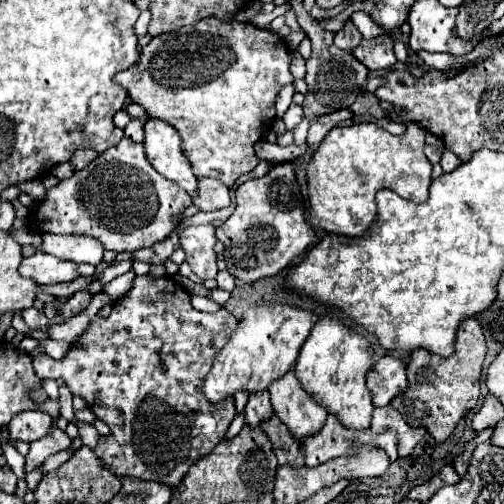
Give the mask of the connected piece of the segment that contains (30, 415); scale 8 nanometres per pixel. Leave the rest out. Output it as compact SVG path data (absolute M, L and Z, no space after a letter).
M39 410L21 412L9 422L9 436L11 440L33 442L47 434L52 422L53 418L50 415Z

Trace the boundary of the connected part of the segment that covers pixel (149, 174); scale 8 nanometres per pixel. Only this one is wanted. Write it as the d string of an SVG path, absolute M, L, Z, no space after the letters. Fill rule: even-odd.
M121 138L113 148L101 152L87 168L75 172L71 178L61 180L57 186L49 188L43 202L35 206L35 222L29 224L29 230L37 234L81 234L97 238L105 250L113 252L135 252L139 248L151 248L153 244L165 240L181 222L183 210L191 206L191 196L177 184L163 178L145 158L145 148L139 142Z

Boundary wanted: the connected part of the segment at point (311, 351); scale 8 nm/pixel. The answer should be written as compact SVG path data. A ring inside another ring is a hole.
M327 316L313 326L307 342L299 352L295 372L299 384L305 388L307 394L313 394L313 400L317 404L321 404L329 414L337 416L337 420L341 420L345 428L361 430L369 428L373 414L371 394L365 386L367 372L373 368L371 356L373 350L361 334L345 328L337 318Z

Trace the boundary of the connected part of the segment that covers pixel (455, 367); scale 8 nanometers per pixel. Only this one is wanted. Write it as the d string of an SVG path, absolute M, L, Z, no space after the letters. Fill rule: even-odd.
M475 318L461 322L455 336L455 354L449 358L433 356L427 350L415 350L407 364L409 386L393 398L389 406L401 412L403 420L413 428L425 428L437 442L445 442L457 422L477 406L481 364L485 358L485 335Z

